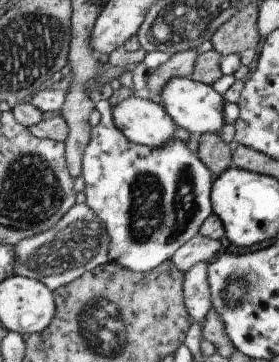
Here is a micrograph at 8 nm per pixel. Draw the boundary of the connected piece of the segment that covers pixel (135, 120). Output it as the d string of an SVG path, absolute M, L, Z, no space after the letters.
M134 95L111 108L115 126L131 141L151 148L175 136L176 122L160 104Z

